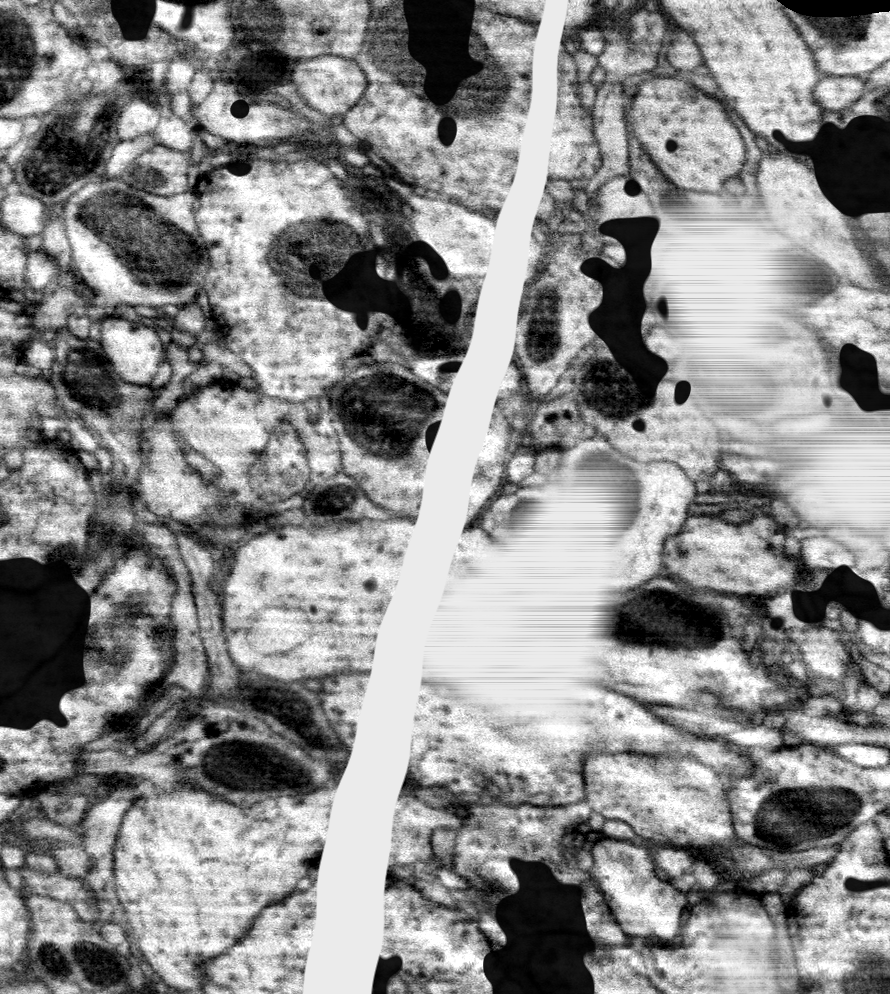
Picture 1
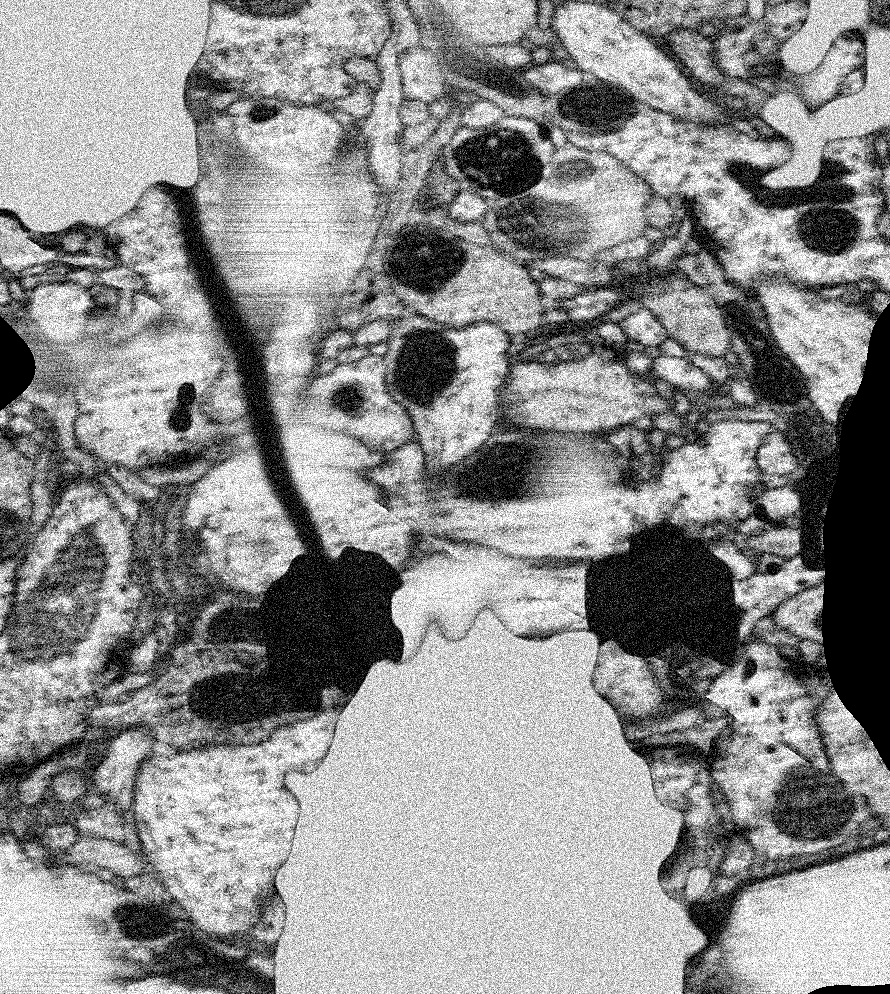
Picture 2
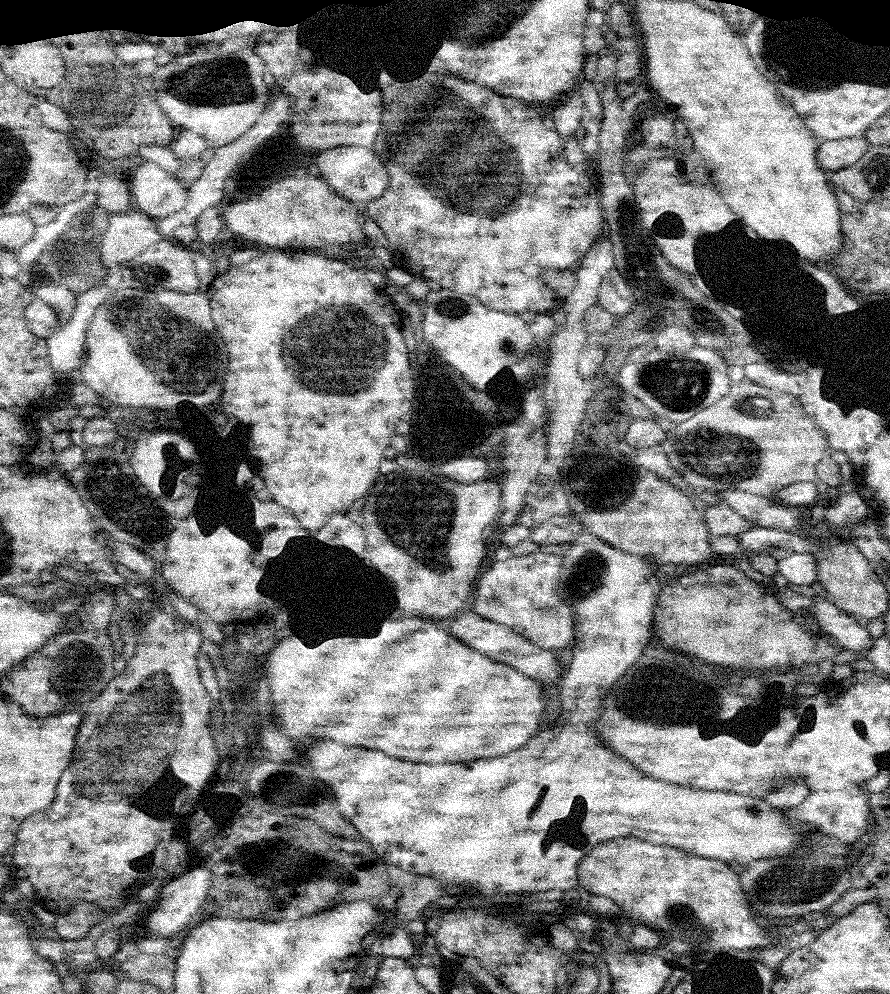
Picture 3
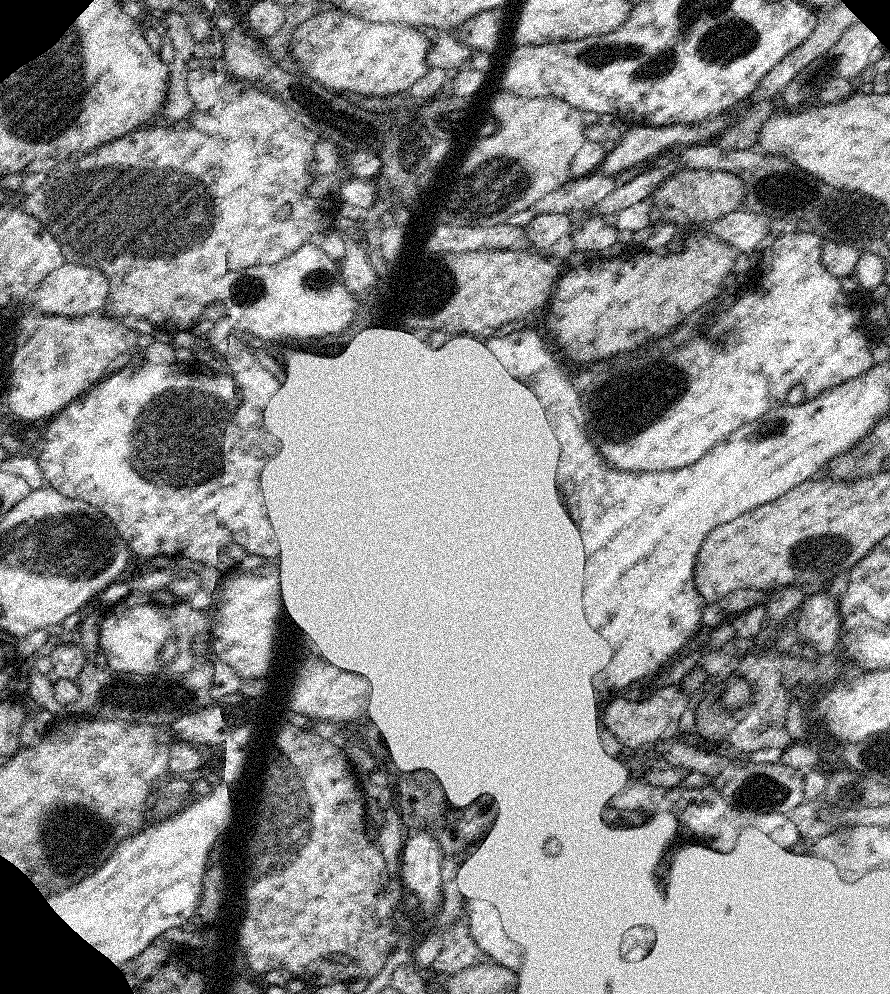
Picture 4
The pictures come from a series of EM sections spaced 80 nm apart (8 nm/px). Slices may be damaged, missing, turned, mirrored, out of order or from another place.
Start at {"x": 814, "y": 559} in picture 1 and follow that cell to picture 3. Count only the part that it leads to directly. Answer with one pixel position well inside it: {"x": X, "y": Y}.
{"x": 832, "y": 620}

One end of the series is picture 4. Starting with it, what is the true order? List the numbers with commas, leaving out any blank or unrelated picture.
4, 3, 2, 1

